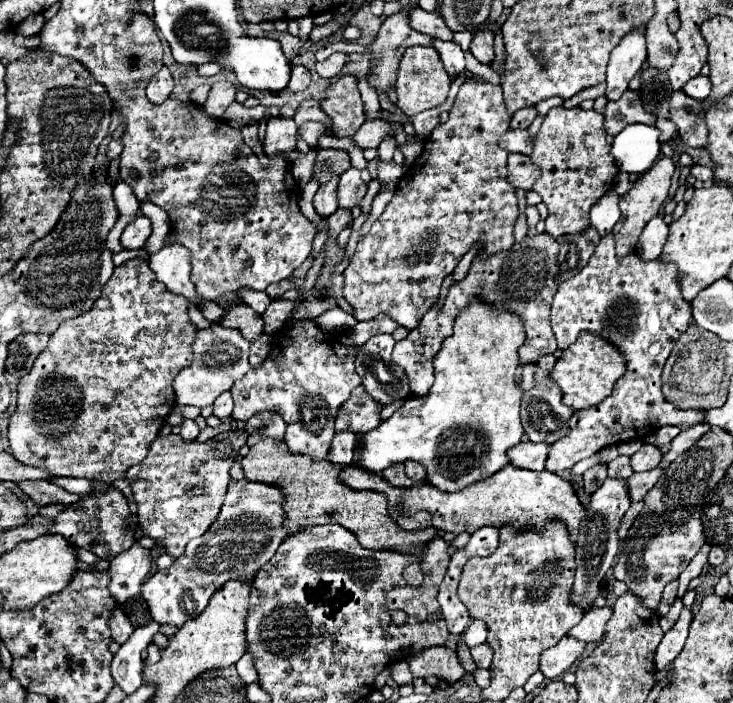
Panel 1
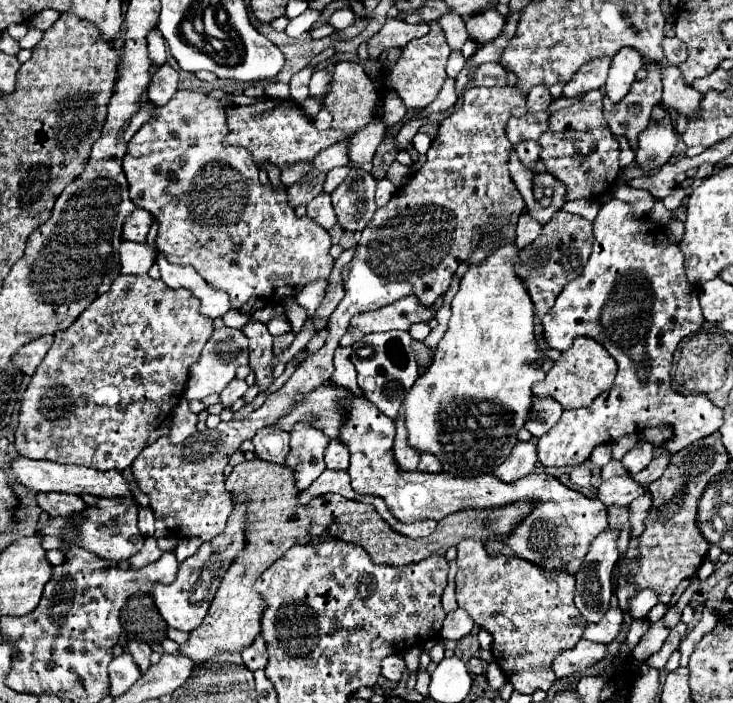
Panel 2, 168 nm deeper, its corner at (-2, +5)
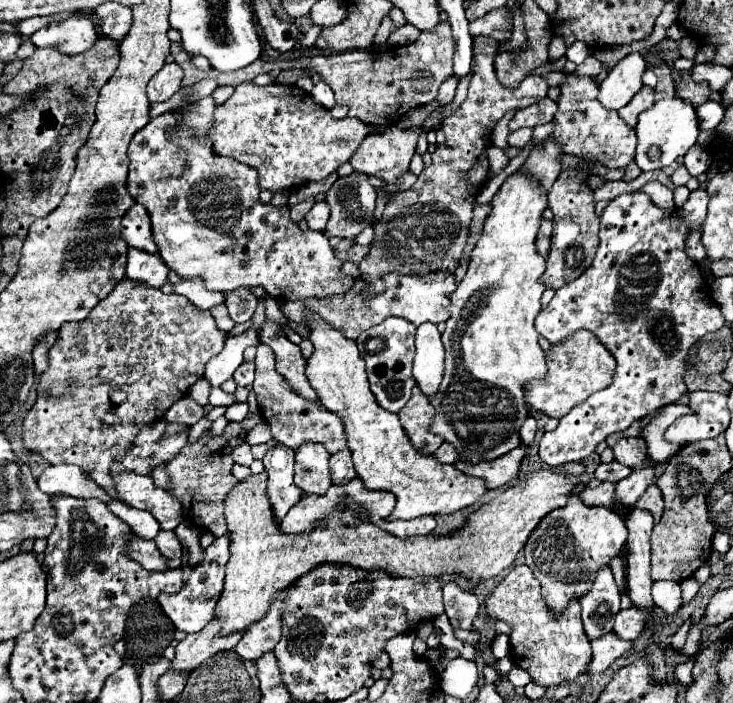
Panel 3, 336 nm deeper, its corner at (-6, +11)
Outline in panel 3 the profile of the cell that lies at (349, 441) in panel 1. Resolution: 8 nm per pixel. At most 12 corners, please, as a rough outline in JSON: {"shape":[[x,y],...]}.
{"shape":[[347,447],[331,455],[331,481],[345,485],[355,477]]}

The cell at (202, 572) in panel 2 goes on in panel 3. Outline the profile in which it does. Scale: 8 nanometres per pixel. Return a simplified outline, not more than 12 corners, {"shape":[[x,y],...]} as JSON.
{"shape":[[231,535],[217,537],[189,581],[157,601],[179,631],[213,619]]}

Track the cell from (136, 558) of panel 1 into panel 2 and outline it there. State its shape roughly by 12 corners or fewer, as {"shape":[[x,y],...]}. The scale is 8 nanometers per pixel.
{"shape":[[147,537],[143,549],[129,559],[131,569],[155,563],[163,551],[155,537]]}

